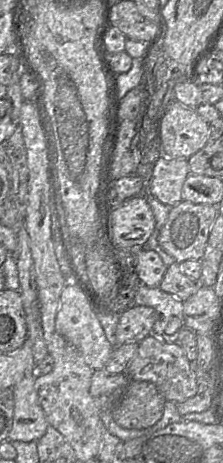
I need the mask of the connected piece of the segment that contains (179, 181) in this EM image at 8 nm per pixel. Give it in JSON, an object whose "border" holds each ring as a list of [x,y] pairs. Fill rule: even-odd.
{"border":[[[162,156],[154,165],[148,194],[167,206],[175,206],[183,201],[182,187],[190,174],[188,160]]]}

